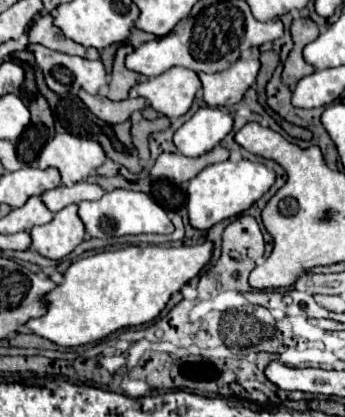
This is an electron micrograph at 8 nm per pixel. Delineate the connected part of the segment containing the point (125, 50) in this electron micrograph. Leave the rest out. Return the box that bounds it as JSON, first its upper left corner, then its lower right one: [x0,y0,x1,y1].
[108,44,138,100]

